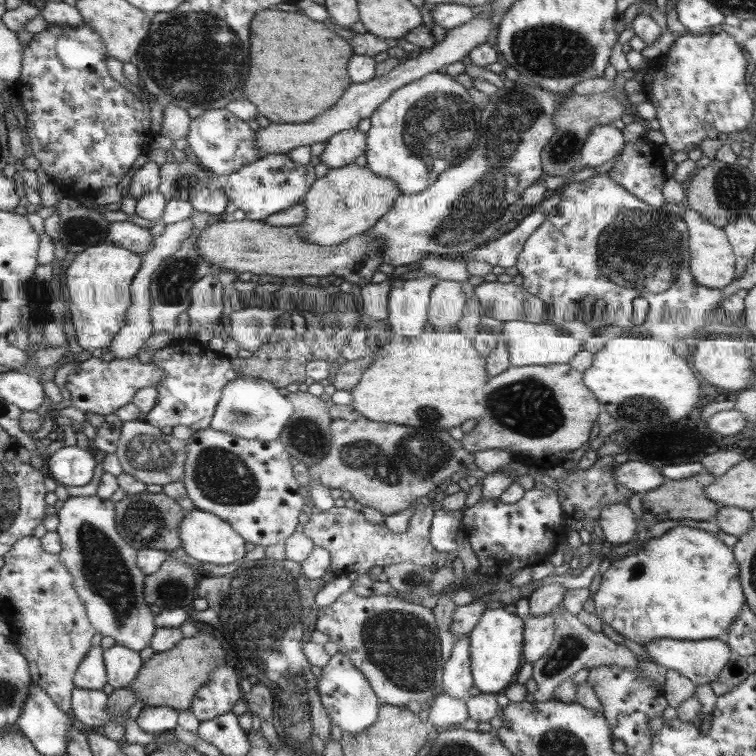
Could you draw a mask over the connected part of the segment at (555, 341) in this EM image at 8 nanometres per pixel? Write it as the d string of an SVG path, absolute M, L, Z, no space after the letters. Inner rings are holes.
M512 320L501 324L498 335L504 342L510 366L547 366L551 364L568 364L569 359L581 351L578 339L565 334L556 326L547 326L547 323L533 324L527 321Z

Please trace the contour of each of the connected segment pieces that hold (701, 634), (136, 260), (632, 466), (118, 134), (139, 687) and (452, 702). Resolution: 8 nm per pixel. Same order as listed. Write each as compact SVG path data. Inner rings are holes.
M681 525L672 527L659 537L645 540L647 542L638 553L605 562L591 593L595 616L639 646L655 638L709 640L726 635L729 624L746 602L733 549L719 541L715 534Z
M108 240L95 246L88 246L85 250L78 252L75 259L65 270L65 288L69 294L69 312L74 338L83 350L106 350L119 328L126 320L126 308L130 306L130 284L142 266L142 258L138 253L124 249L122 246L114 245Z
M635 460L617 464L612 470L612 478L619 486L624 486L640 495L655 490L666 481L657 468Z
M81 23L80 25L70 27L67 25L46 24L41 32L33 33L31 40L22 48L20 75L17 78L20 89L17 93L21 100L21 104L25 110L27 131L29 135L29 147L32 156L39 161L41 170L49 177L51 183L59 190L63 197L77 200L77 196L91 196L93 192L101 190L103 187L112 187L117 184L119 176L125 174L125 170L129 170L133 165L133 160L143 154L145 146L152 142L154 134L149 132L149 106L145 102L141 102L139 98L135 98L133 93L125 90L119 82L115 82L105 66L105 45L98 32L95 32L89 25Z
M198 631L191 638L182 638L171 650L153 653L150 659L143 662L138 676L128 687L135 693L136 700L143 700L147 706L169 707L176 711L189 709L195 694L207 684L213 669L223 665L225 656L227 654L221 644L213 636Z
M439 693L428 706L426 719L434 730L442 730L446 726L457 726L469 713L463 699L453 698L445 693Z

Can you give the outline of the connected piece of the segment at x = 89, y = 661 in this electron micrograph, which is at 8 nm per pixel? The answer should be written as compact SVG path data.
M92 647L82 658L74 674L74 688L101 691L106 684L106 666L102 649Z

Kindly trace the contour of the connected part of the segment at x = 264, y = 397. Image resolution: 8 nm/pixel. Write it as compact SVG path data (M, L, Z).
M239 376L222 388L222 396L215 408L210 427L247 440L275 440L293 412L294 406L286 396L279 394L278 388L273 384L266 380Z

